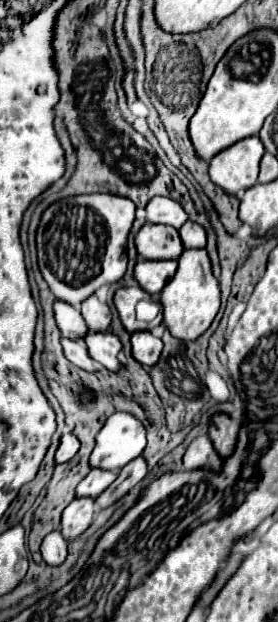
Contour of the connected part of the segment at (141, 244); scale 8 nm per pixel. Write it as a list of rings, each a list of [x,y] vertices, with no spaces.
[[[145,224],[135,238],[135,246],[147,260],[177,260],[185,250],[179,232],[161,224]]]

